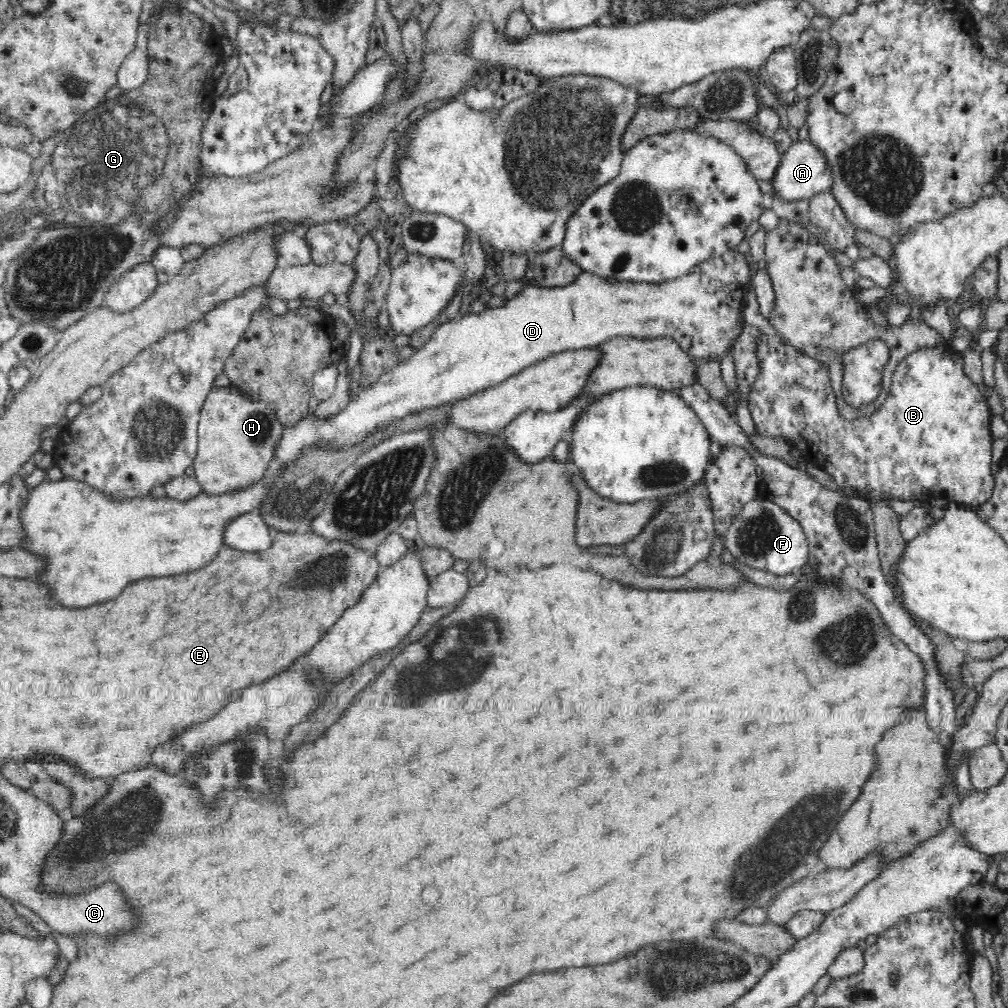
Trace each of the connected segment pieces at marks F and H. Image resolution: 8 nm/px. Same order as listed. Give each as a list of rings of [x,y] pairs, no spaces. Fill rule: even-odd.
[[[763,498],[747,502],[742,506],[740,512],[732,517],[732,522],[725,532],[725,543],[736,559],[750,565],[750,567],[764,569],[772,574],[795,574],[808,560],[809,542],[800,522],[788,514],[784,507]]]
[[[233,386],[212,387],[200,411],[197,451],[192,465],[201,492],[224,496],[258,485],[273,466],[283,430],[273,410],[261,400],[244,398]]]

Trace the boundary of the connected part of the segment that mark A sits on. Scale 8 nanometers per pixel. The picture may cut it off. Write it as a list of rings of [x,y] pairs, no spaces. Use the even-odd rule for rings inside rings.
[[[811,140],[798,141],[792,144],[782,156],[782,162],[776,170],[776,178],[772,180],[772,187],[776,189],[776,196],[788,202],[810,199],[820,191],[831,190],[834,184],[832,165],[824,151]]]

